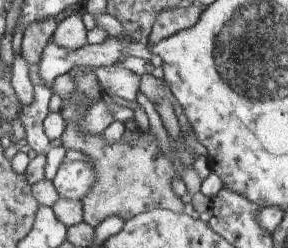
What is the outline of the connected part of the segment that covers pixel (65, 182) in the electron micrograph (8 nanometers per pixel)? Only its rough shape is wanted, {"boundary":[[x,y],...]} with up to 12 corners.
{"boundary":[[92,161],[61,163],[59,195],[83,202],[97,183]]}

